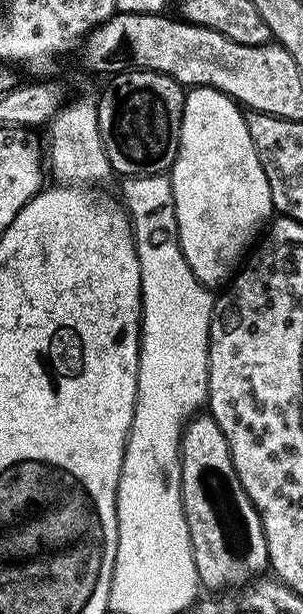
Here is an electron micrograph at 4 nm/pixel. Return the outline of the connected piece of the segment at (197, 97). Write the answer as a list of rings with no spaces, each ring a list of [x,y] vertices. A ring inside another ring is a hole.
[[[212,87],[190,88],[185,95],[177,138],[179,151],[169,172],[183,256],[194,275],[212,289],[230,280],[236,272],[235,265],[244,258],[273,215],[269,181],[259,160],[259,150],[255,148],[252,128],[249,123],[247,127],[242,114],[239,104],[225,93],[214,91]]]

